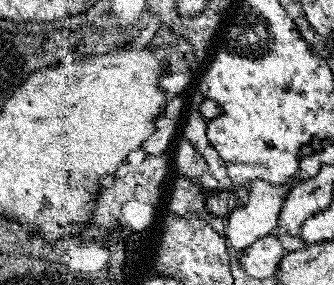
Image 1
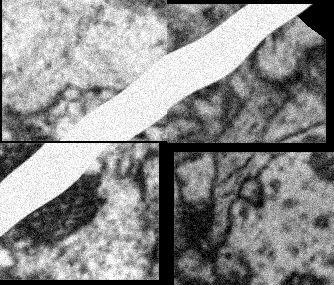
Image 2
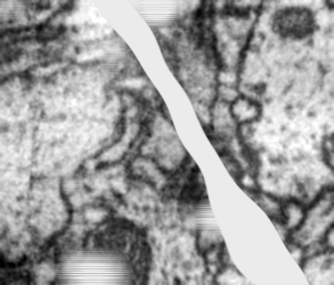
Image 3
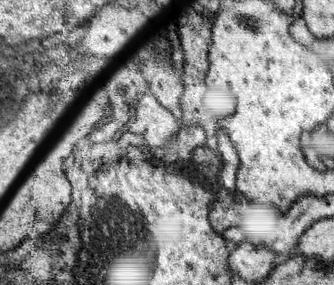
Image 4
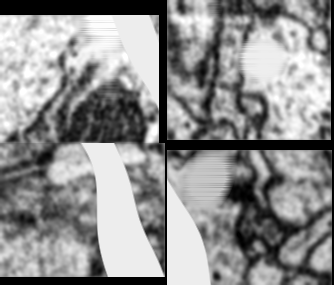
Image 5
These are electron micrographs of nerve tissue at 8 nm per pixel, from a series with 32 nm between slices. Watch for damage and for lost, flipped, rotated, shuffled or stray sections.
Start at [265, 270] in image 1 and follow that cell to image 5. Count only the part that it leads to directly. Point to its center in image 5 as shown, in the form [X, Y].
[265, 274]

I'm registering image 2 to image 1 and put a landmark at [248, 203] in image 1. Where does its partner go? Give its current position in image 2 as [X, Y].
[216, 283]

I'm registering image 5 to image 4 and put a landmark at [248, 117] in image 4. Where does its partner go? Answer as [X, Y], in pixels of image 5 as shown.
[273, 121]

